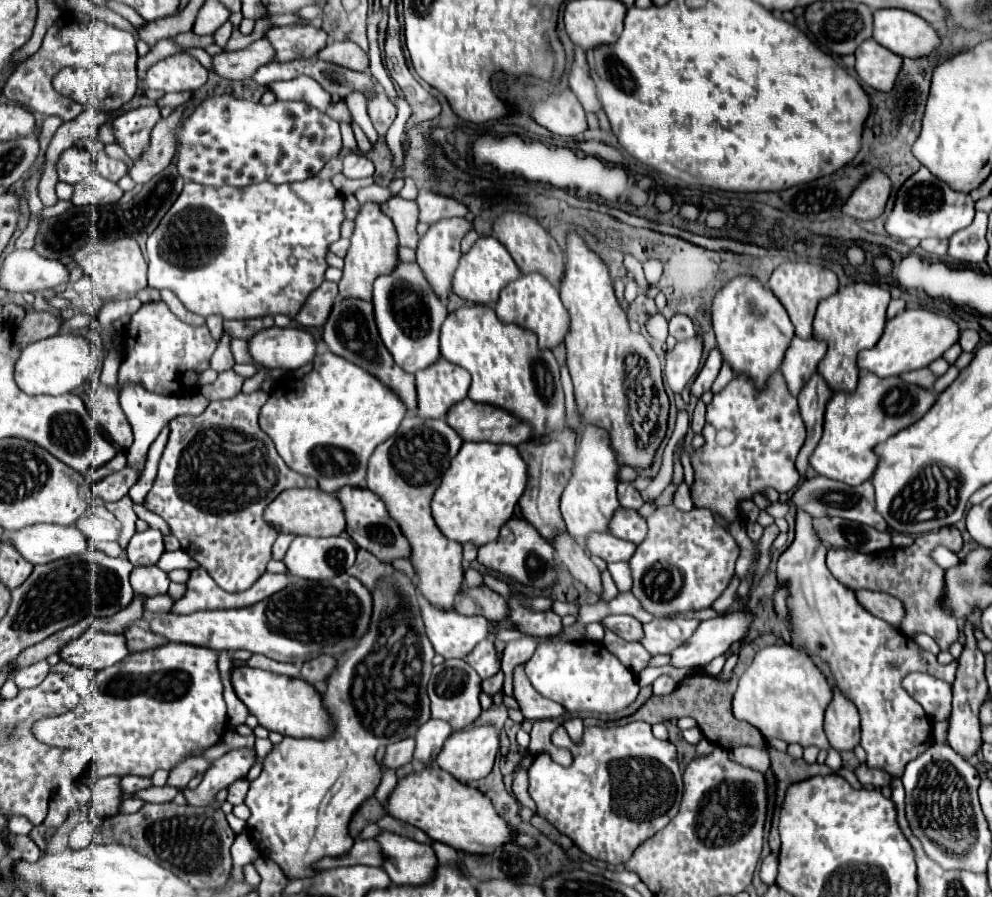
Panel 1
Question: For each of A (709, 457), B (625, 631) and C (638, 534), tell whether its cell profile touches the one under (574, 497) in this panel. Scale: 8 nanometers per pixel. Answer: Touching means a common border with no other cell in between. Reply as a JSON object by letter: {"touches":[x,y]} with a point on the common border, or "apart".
{"A":"apart","B":"apart","C":{"touches":[611,518]}}

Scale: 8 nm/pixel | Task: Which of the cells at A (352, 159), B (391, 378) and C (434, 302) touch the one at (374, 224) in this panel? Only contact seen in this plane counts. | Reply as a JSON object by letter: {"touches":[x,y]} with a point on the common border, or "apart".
{"A":"apart","B":{"touches":[355,297]},"C":{"touches":[378,276]}}

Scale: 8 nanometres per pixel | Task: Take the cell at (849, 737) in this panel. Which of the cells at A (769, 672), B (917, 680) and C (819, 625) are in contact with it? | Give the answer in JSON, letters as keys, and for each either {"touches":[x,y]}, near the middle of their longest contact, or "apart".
{"A":{"touches":[829,701]},"B":"apart","C":{"touches":[840,689]}}

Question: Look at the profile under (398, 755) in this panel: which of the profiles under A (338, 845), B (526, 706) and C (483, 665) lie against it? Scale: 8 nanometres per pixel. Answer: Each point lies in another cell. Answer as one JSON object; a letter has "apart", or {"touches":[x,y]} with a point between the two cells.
{"A":{"touches":[400,740]},"B":"apart","C":"apart"}

